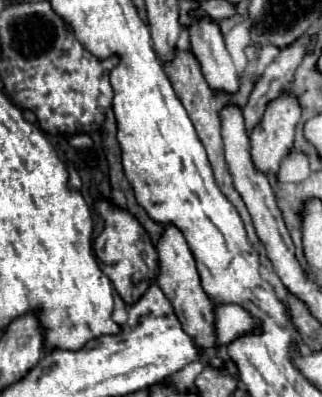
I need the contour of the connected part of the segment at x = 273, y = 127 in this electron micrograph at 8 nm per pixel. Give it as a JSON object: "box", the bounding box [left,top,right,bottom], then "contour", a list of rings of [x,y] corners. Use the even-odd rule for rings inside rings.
{"box":[249,95,301,177],"contour":[[[283,95],[283,97],[275,99],[273,103],[269,103],[261,125],[251,131],[251,135],[249,135],[251,137],[251,159],[255,161],[255,169],[259,169],[263,175],[277,177],[281,161],[293,151],[295,127],[299,123],[299,117],[301,117],[301,109],[299,109],[297,99],[291,95]]]}

